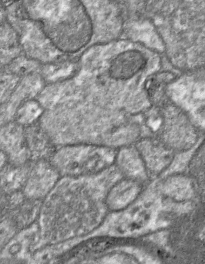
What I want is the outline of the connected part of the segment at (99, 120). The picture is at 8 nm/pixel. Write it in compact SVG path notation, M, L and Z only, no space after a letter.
M122 36L89 47L78 59L76 73L65 80L46 83L36 97L43 108L38 123L55 147L76 144L119 149L140 139L136 115L152 106L146 81L161 71L160 54Z

